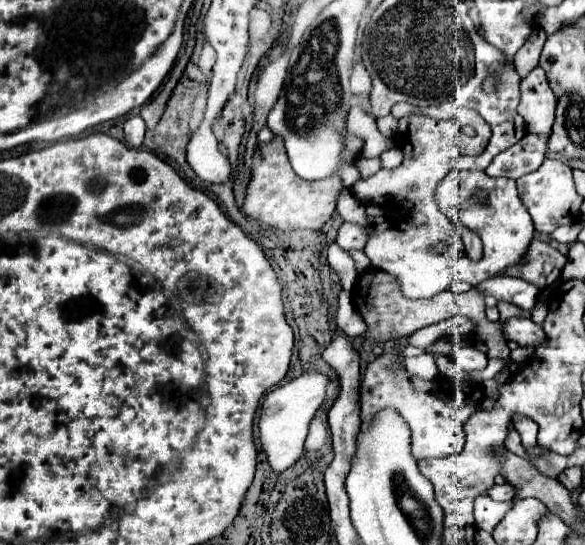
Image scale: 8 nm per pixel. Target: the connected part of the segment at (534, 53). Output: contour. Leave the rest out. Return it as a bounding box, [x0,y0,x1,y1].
[514,28,547,79]

